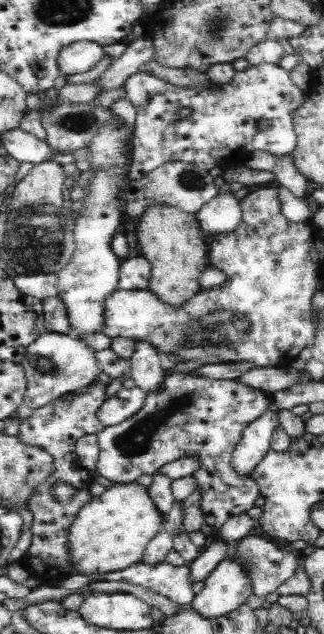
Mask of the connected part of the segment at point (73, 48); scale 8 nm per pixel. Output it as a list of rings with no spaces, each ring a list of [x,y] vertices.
[[[92,41],[75,42],[64,47],[58,55],[61,75],[83,74],[95,67],[106,56],[103,46]]]

